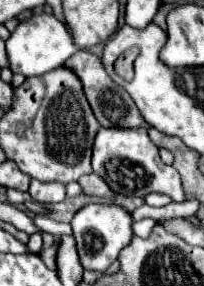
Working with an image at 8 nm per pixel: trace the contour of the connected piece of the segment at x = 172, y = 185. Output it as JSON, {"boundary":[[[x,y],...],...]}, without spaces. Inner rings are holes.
{"boundary":[[[101,127],[97,131],[95,143],[93,143],[93,171],[109,183],[109,187],[115,193],[121,195],[135,195],[145,197],[153,191],[167,193],[173,201],[181,203],[185,201],[185,193],[181,187],[181,179],[177,171],[165,163],[161,163],[159,149],[149,139],[147,131],[143,127],[139,129],[121,129],[121,127]]]}

